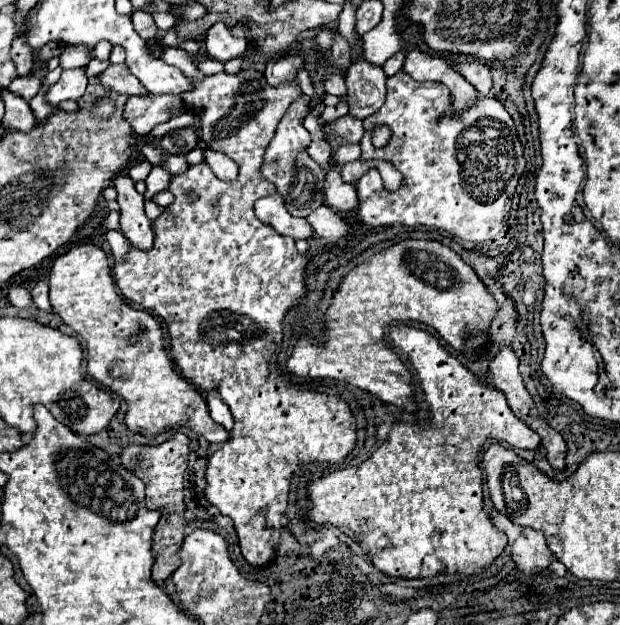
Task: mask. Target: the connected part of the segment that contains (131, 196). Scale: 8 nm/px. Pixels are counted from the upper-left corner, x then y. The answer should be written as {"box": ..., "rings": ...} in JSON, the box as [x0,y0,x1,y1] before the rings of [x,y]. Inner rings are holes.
{"box":[113,176,153,250],"rings":[[[115,176],[113,186],[121,206],[121,232],[133,246],[149,250],[153,246],[153,230],[151,220],[143,212],[143,196],[135,190],[135,182],[129,176]]]}

